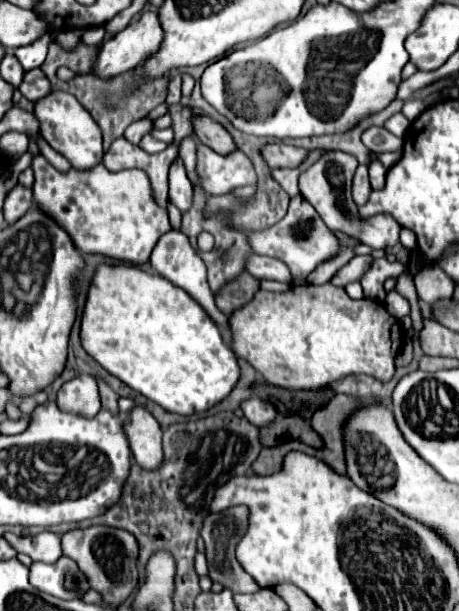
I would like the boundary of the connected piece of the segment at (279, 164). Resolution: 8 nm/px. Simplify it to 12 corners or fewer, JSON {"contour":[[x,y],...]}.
{"contour":[[268,144],[260,150],[270,168],[296,168],[304,148]]}

